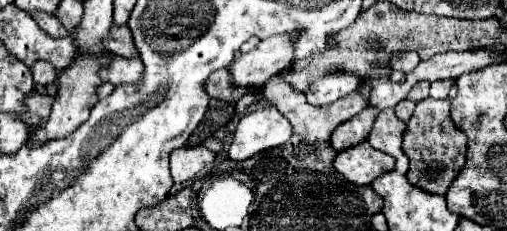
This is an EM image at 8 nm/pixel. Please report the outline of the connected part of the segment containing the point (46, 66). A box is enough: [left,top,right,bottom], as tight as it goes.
[32,60,56,86]

